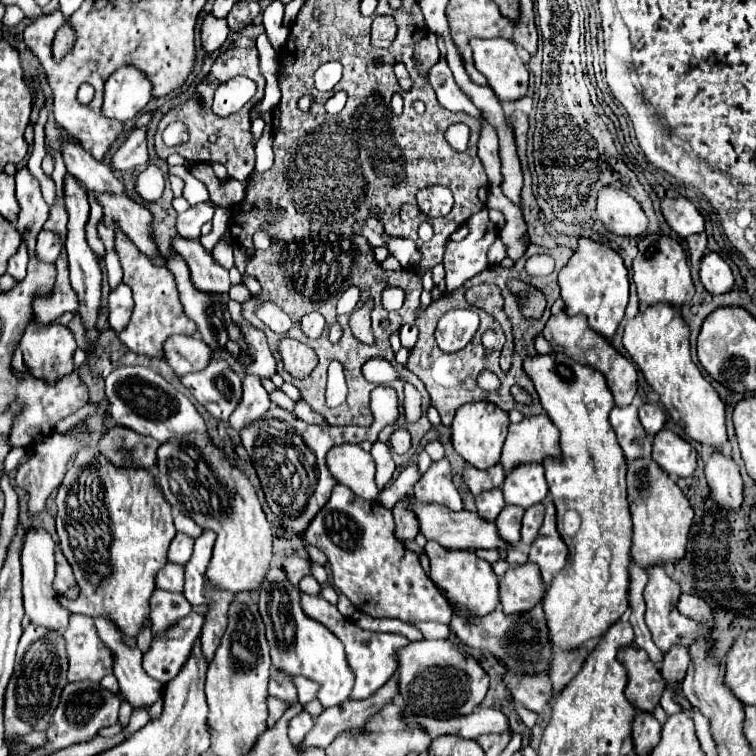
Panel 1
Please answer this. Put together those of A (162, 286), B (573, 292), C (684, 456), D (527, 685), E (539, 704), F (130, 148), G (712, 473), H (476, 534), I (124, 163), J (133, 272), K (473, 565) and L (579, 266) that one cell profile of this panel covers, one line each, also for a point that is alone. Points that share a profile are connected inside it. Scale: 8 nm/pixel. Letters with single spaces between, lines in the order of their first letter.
A J
B L
C
D E
F I
G
H
K

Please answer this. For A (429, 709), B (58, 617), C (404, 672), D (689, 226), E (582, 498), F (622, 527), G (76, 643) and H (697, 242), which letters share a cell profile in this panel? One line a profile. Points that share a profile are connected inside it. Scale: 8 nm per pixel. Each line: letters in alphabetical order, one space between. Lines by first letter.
A C
B
D
E F
G
H

